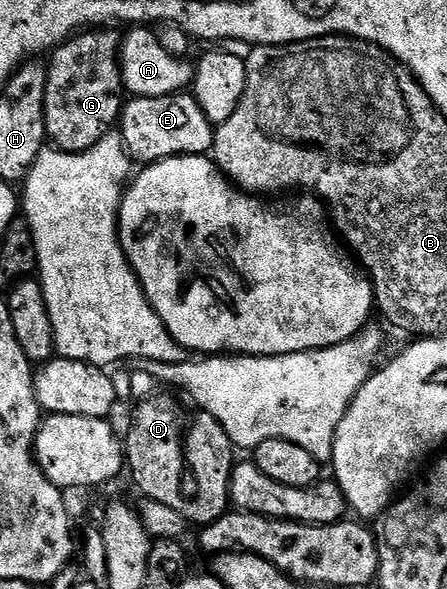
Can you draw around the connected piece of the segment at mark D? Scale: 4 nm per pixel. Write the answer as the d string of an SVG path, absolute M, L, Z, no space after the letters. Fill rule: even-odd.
M154 393L134 404L132 429L125 436L125 467L131 471L138 493L144 499L161 501L169 509L177 509L187 518L188 524L215 523L228 512L231 505L231 477L235 471L237 456L230 430L207 411L199 411L191 423L185 439L183 462L183 407L171 395ZM185 468L190 469L198 480L199 492L195 498L181 495L181 477Z

